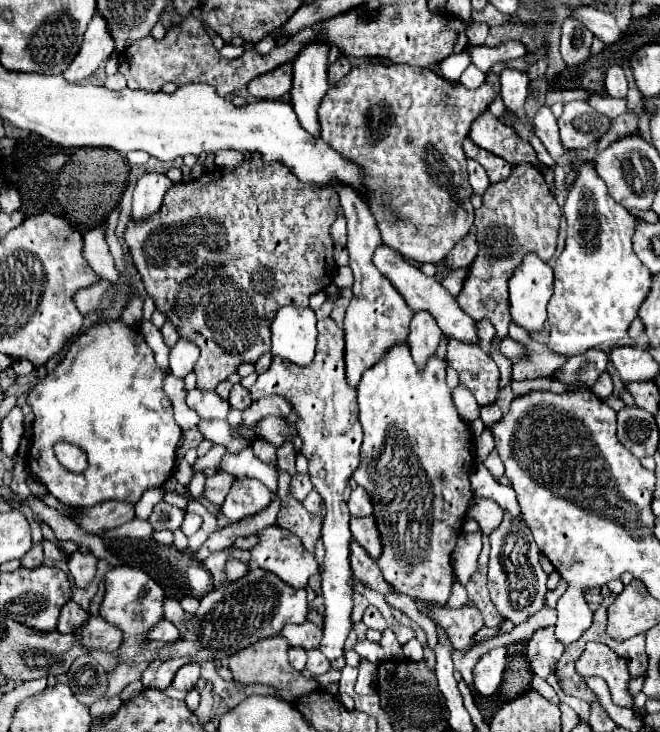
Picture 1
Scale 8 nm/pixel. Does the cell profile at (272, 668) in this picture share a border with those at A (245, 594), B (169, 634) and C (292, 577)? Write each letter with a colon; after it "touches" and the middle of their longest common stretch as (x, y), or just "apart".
A: touches (251, 643)
B: apart
C: apart

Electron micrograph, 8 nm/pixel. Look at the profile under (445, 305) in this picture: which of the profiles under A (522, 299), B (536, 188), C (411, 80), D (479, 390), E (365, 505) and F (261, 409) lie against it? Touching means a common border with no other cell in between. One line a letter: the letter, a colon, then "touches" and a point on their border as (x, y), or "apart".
A: apart
B: touches (463, 310)
C: touches (393, 248)
D: touches (464, 343)
E: apart
F: apart

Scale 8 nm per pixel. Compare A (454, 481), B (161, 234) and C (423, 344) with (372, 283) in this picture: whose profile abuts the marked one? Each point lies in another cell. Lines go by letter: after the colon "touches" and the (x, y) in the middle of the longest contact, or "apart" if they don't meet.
A: touches (379, 359)
B: touches (337, 195)
C: touches (408, 326)

